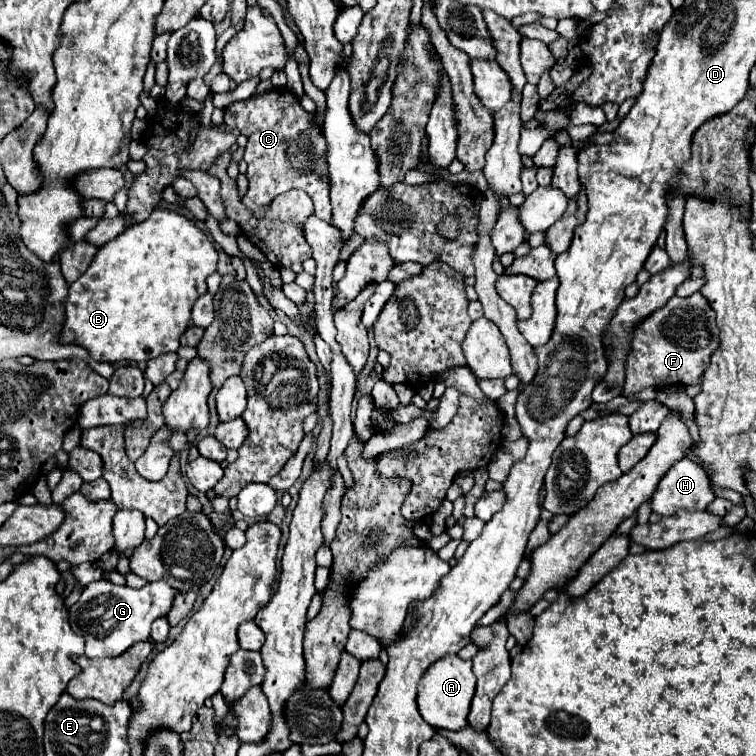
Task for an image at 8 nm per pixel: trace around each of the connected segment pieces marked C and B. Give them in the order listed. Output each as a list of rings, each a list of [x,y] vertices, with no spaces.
[[[272,89],[270,93],[262,97],[250,97],[244,101],[236,101],[230,107],[226,107],[226,125],[232,129],[240,129],[242,135],[248,137],[244,161],[248,163],[248,191],[242,197],[242,203],[254,217],[262,219],[266,215],[266,209],[274,197],[280,193],[286,193],[290,189],[304,189],[314,203],[316,215],[322,221],[330,223],[330,179],[326,173],[326,137],[322,137],[322,127],[320,125],[310,125],[310,113],[306,113],[300,105],[300,101],[288,91],[288,89]]]
[[[158,207],[146,221],[128,227],[114,241],[102,245],[88,271],[70,285],[64,305],[64,331],[68,331],[78,345],[86,347],[96,361],[150,361],[158,355],[174,353],[180,347],[180,335],[190,325],[192,305],[208,291],[206,279],[216,273],[216,267],[218,251],[196,221],[178,211]]]

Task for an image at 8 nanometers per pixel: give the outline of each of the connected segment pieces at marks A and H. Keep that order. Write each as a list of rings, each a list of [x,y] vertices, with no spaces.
[[[450,655],[446,659],[440,659],[438,663],[428,669],[418,685],[418,709],[426,723],[430,723],[434,729],[466,729],[468,727],[468,711],[470,701],[474,697],[474,671],[470,661],[460,659],[458,655]]]
[[[680,459],[670,467],[650,501],[654,513],[666,517],[676,507],[680,509],[706,509],[714,499],[714,491],[706,473],[690,459]]]

